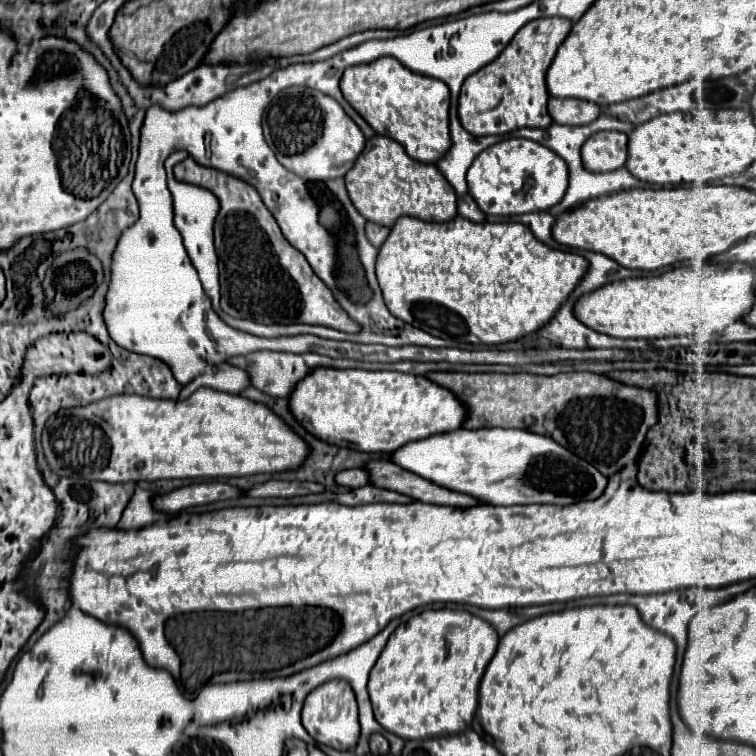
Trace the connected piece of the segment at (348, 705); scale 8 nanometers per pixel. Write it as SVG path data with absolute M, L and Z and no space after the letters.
M329 680L317 686L307 698L301 714L305 730L319 742L335 750L353 750L359 740L359 716L353 688L345 680Z

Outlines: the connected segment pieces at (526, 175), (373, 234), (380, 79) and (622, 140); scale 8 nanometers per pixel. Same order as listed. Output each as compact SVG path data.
M507 138L483 150L467 172L469 194L485 214L515 216L527 212L549 210L567 192L569 170L567 162L553 150L527 138Z
M367 222L367 238L369 238L369 242L375 246L375 248L379 248L385 240L387 240L387 236L389 236L389 228L385 228L385 226L379 226L379 224L375 224L375 222Z
M383 56L371 64L347 68L341 78L341 92L377 134L397 140L411 158L425 164L435 164L449 152L451 98L445 82L415 74L399 60Z
M597 132L581 148L583 166L591 172L611 172L623 168L629 150L629 136L623 132Z

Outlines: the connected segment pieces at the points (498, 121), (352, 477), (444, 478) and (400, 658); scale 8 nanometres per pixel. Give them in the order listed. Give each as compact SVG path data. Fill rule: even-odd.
M537 18L525 24L509 42L509 46L483 70L471 74L461 88L459 120L473 136L509 134L519 128L549 128L553 124L547 112L545 74L555 58L557 48L573 28L565 18Z
M364 468L344 470L335 476L335 482L351 489L359 488L370 483L369 473Z
M459 428L449 434L437 434L433 438L425 438L421 442L409 442L409 446L403 446L401 450L391 454L391 460L413 472L421 478L439 484L443 488L469 494L473 498L481 498L487 504L497 506L513 506L513 504L575 504L581 500L595 500L603 494L607 486L607 478L599 474L595 466L585 462L583 458L577 458L563 446L557 446L553 438L545 438L541 434L529 434L527 430L497 430L497 428L485 428L485 430L467 430Z
M423 610L411 620L397 626L389 636L385 650L369 676L369 696L375 712L375 720L391 734L403 740L423 740L447 734L465 732L479 704L479 684L487 664L495 656L499 636L493 626L479 616L471 616L465 610Z

